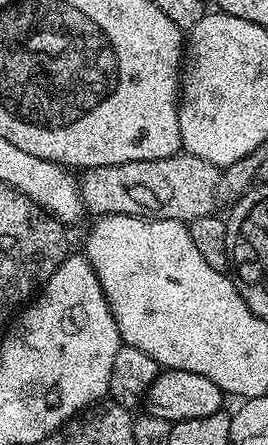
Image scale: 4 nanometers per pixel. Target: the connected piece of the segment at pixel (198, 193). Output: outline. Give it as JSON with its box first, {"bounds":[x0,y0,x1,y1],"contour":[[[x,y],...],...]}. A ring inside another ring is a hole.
{"bounds":[79,150,221,222],"contour":[[[181,150],[170,158],[85,168],[79,177],[80,197],[85,209],[93,212],[96,218],[126,214],[150,220],[187,222],[217,211],[216,196],[221,195],[220,174],[221,169],[213,161]]]}

